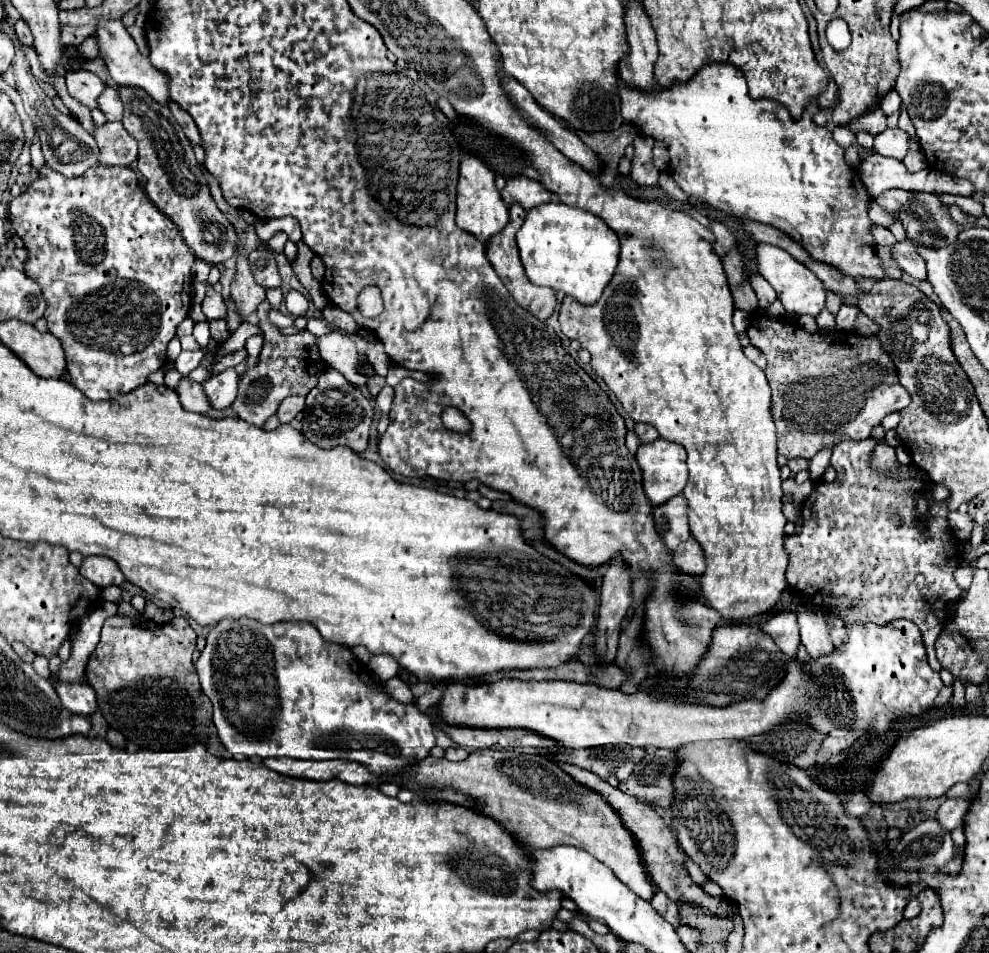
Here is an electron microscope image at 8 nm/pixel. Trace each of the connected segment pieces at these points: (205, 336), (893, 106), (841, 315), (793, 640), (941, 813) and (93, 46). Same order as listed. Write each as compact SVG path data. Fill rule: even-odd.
M196 323L196 327L194 327L194 337L196 337L196 341L198 341L200 347L206 347L206 343L210 341L208 323Z
M892 91L886 99L884 99L884 105L880 105L880 109L886 113L886 115L892 115L892 113L896 113L898 109L900 109L900 95L896 93L896 91Z
M844 305L836 315L836 329L838 331L850 331L854 327L856 317L858 317L858 307Z
M780 611L776 615L772 615L766 623L764 623L764 633L770 635L774 639L774 643L780 647L780 651L786 657L796 655L796 649L800 645L800 633L798 633L798 623L796 623L796 615L790 611Z
M946 799L946 801L940 805L938 813L936 813L936 821L940 823L942 829L952 831L952 829L956 829L956 827L962 827L966 809L968 809L966 799L960 799L960 801L956 801L956 799Z
M94 35L89 36L85 41L77 47L78 57L83 59L93 59L98 56L98 44Z

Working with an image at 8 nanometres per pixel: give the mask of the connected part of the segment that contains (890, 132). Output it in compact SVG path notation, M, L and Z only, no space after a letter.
M898 127L886 129L880 135L876 135L876 139L874 139L876 153L880 153L884 157L892 157L892 159L904 159L906 153L910 151L910 145L912 145L910 135Z

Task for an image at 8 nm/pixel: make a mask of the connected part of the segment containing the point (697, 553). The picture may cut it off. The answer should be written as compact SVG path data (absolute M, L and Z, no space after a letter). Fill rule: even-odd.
M690 537L684 545L680 545L680 549L676 549L672 553L674 563L684 571L684 573L692 573L692 575L700 575L706 569L706 557L704 551L700 549L700 545L694 541L694 537Z

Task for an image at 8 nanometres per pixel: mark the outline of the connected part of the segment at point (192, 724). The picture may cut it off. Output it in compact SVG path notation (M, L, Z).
M114 615L104 621L102 637L88 661L88 685L94 687L98 697L98 707L104 713L110 727L118 729L126 739L142 749L154 751L180 751L190 745L202 743L216 757L232 757L222 741L218 739L216 727L212 723L212 703L202 693L196 667L192 663L192 653L196 649L196 633L184 617L174 617L170 623L160 625L144 615L124 617Z

